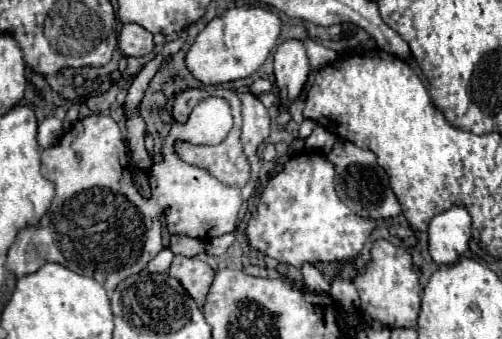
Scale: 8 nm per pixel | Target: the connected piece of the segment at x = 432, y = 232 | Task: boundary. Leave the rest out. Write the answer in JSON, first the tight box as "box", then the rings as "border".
{"box":[428,206,470,264],"border":[[[452,206],[432,218],[428,226],[428,250],[436,264],[454,264],[468,250],[470,216],[464,206]]]}

